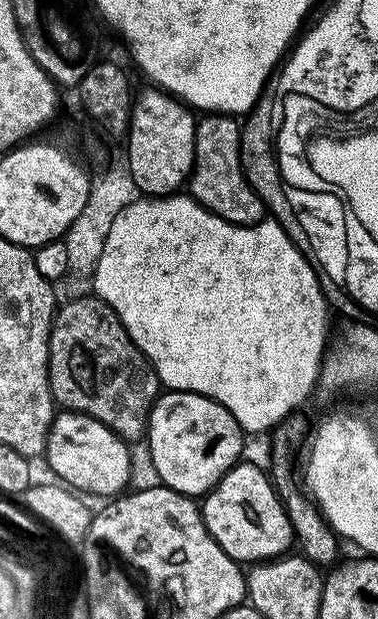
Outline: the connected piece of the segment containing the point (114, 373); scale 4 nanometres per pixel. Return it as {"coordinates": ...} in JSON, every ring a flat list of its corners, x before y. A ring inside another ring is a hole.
{"coordinates":[[75,298,58,307,51,325,48,340,48,384,54,401,67,412,87,414,123,439,128,444,135,444,144,437,145,423,151,412,151,403,161,393,161,383,147,357,140,352,137,344,125,332,121,320,99,298]]}

